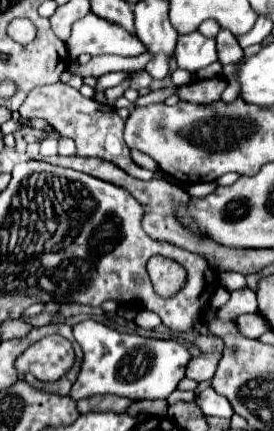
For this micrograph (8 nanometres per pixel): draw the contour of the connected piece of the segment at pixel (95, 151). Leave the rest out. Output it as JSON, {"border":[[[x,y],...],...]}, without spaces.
{"border":[[[63,82],[35,88],[27,96],[25,104],[19,108],[19,114],[23,118],[41,118],[41,120],[49,122],[59,134],[63,134],[75,142],[77,154],[83,158],[101,158],[101,160],[113,162],[115,166],[125,170],[129,176],[139,178],[139,180],[151,180],[155,176],[151,170],[141,168],[131,160],[129,148],[123,142],[125,122],[117,116],[117,112],[107,104],[83,98],[77,90],[73,90],[71,86],[67,86]]]}

